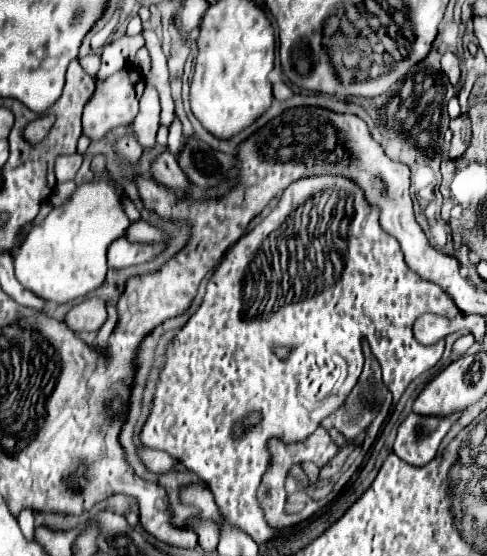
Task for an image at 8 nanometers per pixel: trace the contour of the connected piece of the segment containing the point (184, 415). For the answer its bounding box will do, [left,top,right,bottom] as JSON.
[140,176,458,540]

